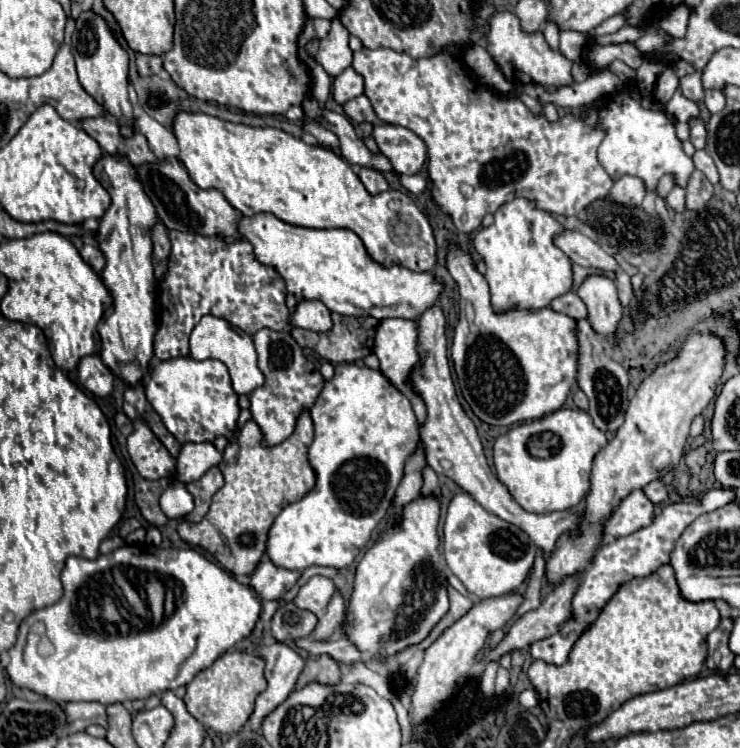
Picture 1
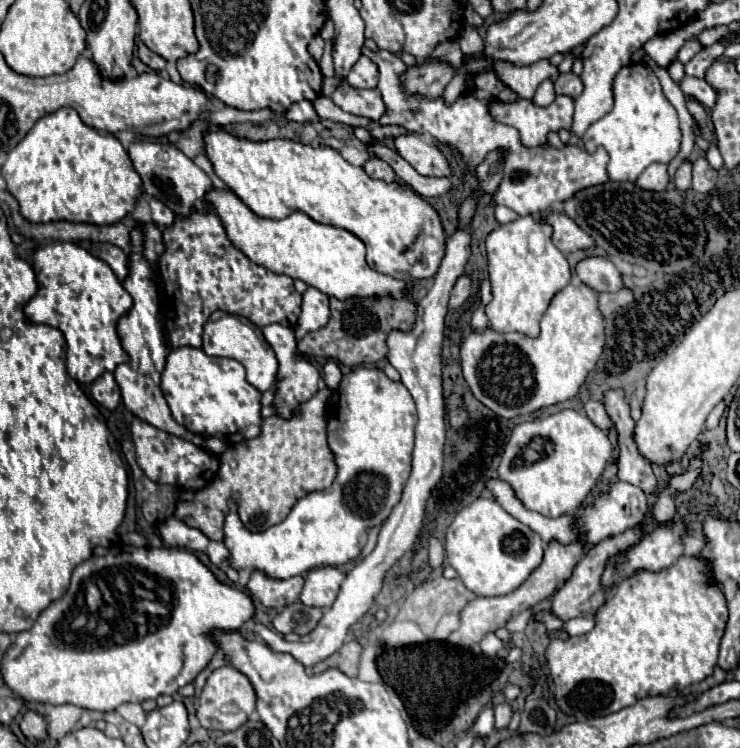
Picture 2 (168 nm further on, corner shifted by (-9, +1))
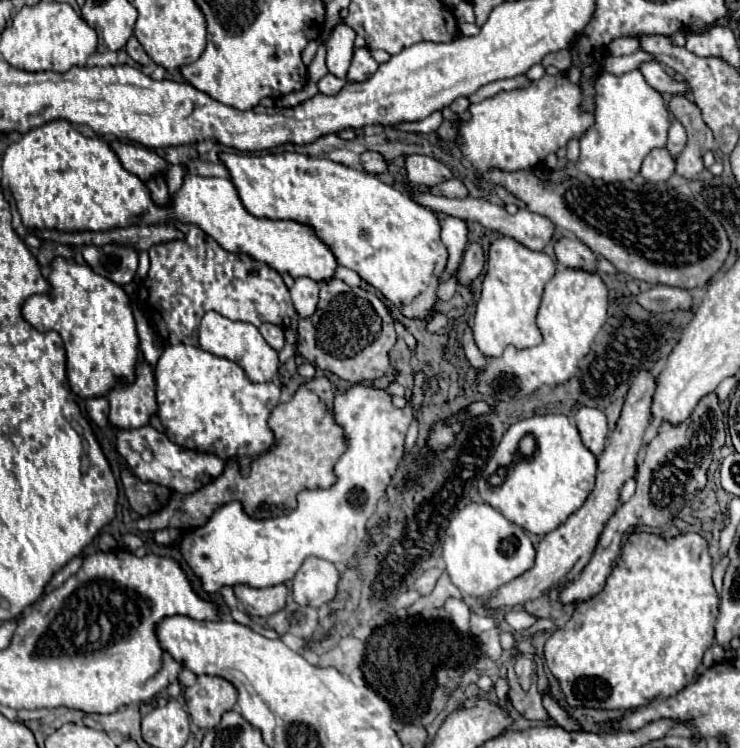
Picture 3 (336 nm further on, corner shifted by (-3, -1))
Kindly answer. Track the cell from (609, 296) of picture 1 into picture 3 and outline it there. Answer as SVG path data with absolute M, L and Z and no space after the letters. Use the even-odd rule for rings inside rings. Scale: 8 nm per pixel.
M559 238L555 242L555 256L559 264L567 268L583 268L583 270L595 270L595 254L575 238Z

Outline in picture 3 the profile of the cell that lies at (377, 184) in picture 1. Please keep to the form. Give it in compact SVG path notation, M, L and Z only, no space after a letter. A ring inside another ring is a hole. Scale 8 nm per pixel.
M363 152L361 154L361 166L367 170L367 172L371 172L371 174L385 174L387 172L387 162L385 162L385 158L379 154L379 152Z

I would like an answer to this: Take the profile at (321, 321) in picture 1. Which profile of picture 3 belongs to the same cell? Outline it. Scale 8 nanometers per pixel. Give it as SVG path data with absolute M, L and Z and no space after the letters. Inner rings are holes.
M297 278L291 288L291 300L295 304L295 310L299 316L307 318L315 312L317 300L319 300L319 284L311 278Z

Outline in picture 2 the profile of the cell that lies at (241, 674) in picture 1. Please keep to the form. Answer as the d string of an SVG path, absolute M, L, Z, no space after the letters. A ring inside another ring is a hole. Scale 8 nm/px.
M223 666L209 674L209 678L201 690L201 696L197 700L199 702L197 718L199 718L201 726L207 730L231 732L235 728L241 728L251 718L251 714L255 712L255 700L257 700L257 696L255 696L255 690L253 690L249 678L243 676L233 666Z

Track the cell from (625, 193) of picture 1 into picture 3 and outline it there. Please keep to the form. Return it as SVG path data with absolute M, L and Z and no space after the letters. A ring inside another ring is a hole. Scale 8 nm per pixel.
M665 148L651 150L643 160L641 174L651 182L665 182L675 172L675 158Z

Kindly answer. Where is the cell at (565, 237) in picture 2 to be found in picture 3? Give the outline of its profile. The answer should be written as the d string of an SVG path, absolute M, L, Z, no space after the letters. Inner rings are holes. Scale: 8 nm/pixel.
M407 188L407 194L417 204L421 204L421 206L433 210L433 212L455 216L455 218L461 218L461 220L467 220L467 222L479 222L483 228L499 232L501 236L509 236L509 238L517 240L521 246L525 246L529 250L543 250L545 244L553 238L553 232L555 232L555 226L551 224L551 220L547 220L545 216L539 216L539 214L533 214L529 210L519 210L515 216L511 216L503 206L495 206L487 200L479 200L479 198L471 198L471 196L461 198L461 200L453 200L453 198L429 194L429 190L411 190L411 188Z

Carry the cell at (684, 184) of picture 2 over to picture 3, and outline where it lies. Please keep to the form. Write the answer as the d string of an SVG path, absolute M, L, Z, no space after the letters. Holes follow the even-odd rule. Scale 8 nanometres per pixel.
M671 120L671 126L669 126L669 138L667 138L667 150L677 158L679 152L685 148L685 144L687 144L685 128L681 126L681 122Z

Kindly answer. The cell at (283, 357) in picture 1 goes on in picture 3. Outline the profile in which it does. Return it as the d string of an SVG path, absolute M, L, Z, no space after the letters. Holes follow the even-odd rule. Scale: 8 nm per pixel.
M265 322L265 324L261 324L259 330L261 330L263 338L267 340L267 344L269 344L271 348L275 348L275 350L281 350L281 348L283 348L283 344L285 344L283 328L279 328L277 324L269 324L269 322Z

